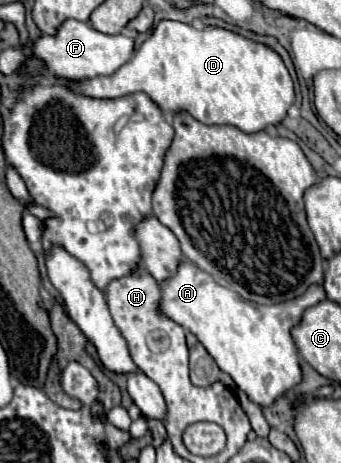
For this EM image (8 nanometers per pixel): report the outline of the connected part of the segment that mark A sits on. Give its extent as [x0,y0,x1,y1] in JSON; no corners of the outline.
[161,261,325,407]

